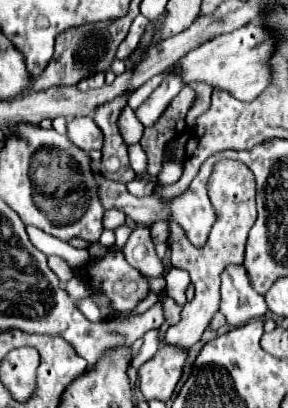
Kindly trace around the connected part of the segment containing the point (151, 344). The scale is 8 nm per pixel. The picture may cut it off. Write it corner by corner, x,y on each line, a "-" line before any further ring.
152,329
143,336
144,342
139,354
133,359
131,367
139,370
140,366
150,360
157,352
160,344
158,340
158,330

